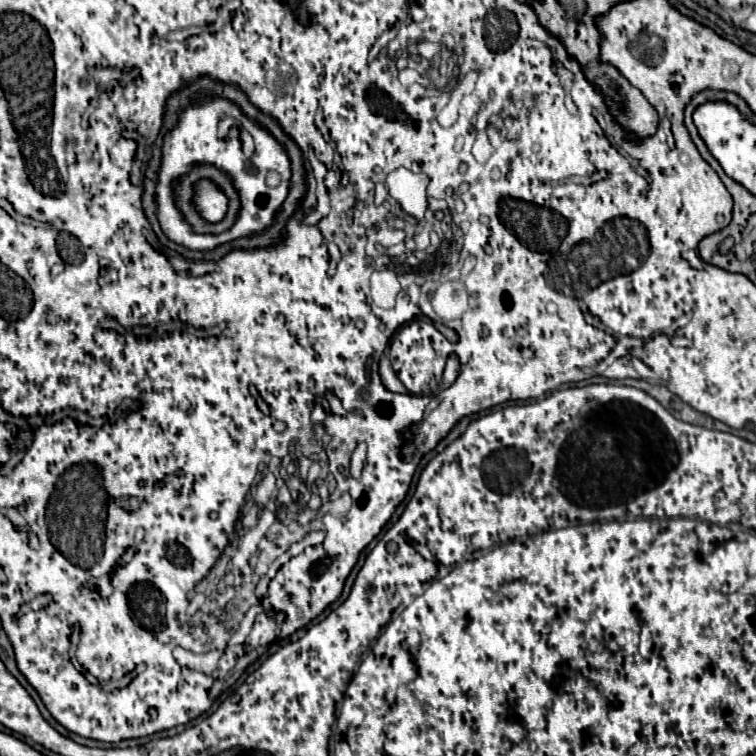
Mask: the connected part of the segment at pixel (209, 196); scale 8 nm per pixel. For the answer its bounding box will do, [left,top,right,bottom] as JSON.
[192,179,227,223]

